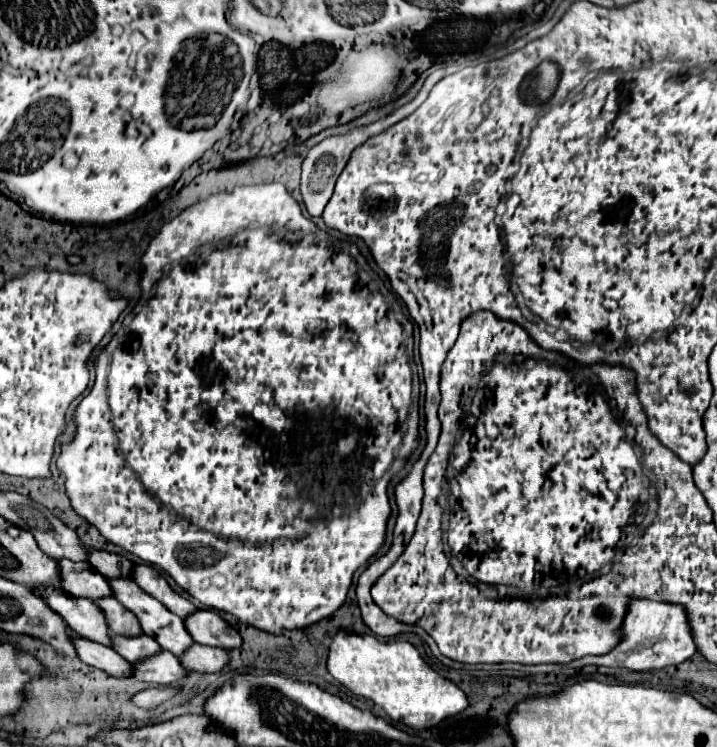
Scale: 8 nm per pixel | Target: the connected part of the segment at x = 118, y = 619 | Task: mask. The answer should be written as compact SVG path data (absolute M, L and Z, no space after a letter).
M108 597L108 599L102 599L98 603L98 607L106 613L106 621L108 621L108 627L112 633L120 633L122 637L140 637L144 635L144 631L140 629L140 623L136 621L136 615L128 613L128 609L122 609L122 605Z

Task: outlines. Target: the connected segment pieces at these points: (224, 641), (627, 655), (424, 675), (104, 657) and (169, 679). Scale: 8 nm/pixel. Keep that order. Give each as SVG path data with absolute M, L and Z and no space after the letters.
M196 611L186 621L186 629L192 639L200 645L208 647L222 647L222 649L240 649L242 637L240 633L226 623L216 611Z
M648 599L628 601L628 613L624 617L624 625L620 627L620 633L620 645L616 645L616 649L612 649L610 653L596 657L596 665L648 671L678 665L696 653L696 643L692 641L692 629L688 625L688 613L684 613L684 605L662 601L656 603Z
M340 631L330 645L328 671L354 695L362 695L380 705L392 721L406 723L418 731L430 729L470 705L466 693L456 683L432 671L408 641L380 641L374 635Z
M76 637L74 645L78 649L78 657L84 663L88 663L92 667L98 667L98 669L110 673L112 677L120 677L120 679L130 679L132 677L132 663L124 661L124 657L120 657L110 647L88 641L84 637Z
M162 651L142 663L134 665L134 679L148 681L156 685L174 685L184 681L190 675L188 669L180 663L180 659L168 651Z

